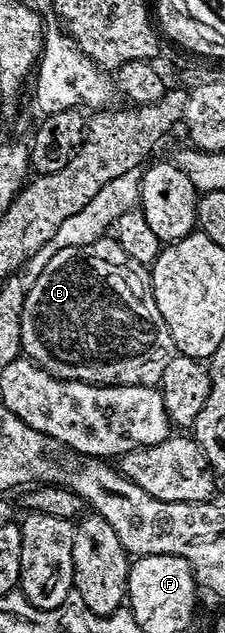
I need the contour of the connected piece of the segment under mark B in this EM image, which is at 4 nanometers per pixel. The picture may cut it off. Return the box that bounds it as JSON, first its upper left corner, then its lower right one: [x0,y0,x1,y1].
[17,237,176,387]

